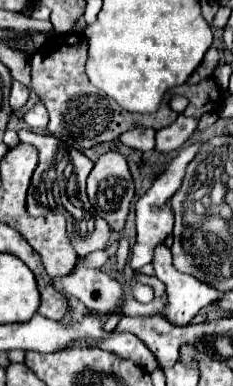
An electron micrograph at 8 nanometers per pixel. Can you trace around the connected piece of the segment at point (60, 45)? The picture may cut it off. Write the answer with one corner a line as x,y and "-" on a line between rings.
66,33
50,37
30,57
32,85
50,113
50,123
48,123
50,135
58,137
60,141
76,149
88,149
98,143
114,141
124,131
130,131
134,127
146,127
142,123
152,123
152,129
162,129
178,119
178,113
170,109
170,97
164,99
162,107
150,115
138,115
118,107
114,99
102,95
102,91
98,91
98,87
94,87
86,79
86,55
88,55
86,37
80,33

